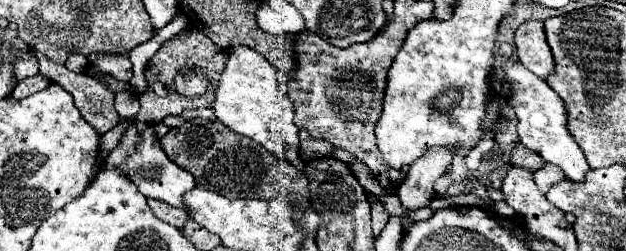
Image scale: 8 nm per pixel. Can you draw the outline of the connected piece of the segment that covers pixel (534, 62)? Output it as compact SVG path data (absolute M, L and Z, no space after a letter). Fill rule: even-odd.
M541 21L523 23L515 33L515 43L517 43L519 61L529 71L533 71L541 79L547 79L553 73L555 69L553 55Z

